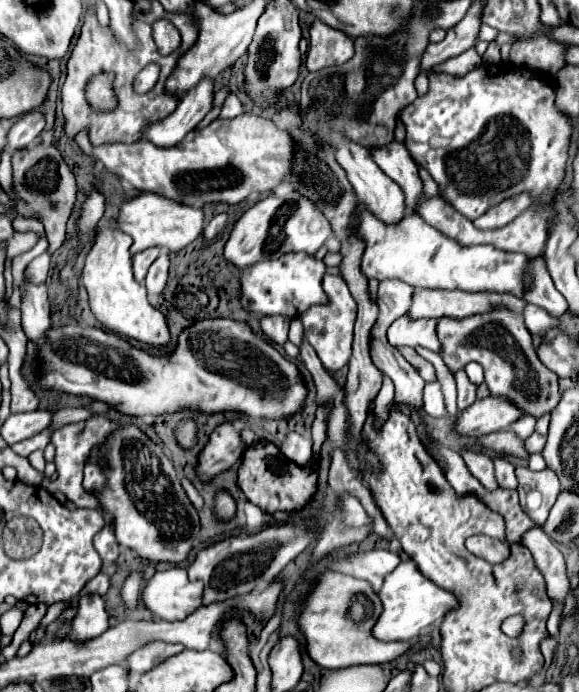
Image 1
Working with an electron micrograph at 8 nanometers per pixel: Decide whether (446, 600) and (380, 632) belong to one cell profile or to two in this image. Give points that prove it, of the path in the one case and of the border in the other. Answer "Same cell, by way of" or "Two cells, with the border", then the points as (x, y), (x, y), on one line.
Same cell, by way of (387, 627)

